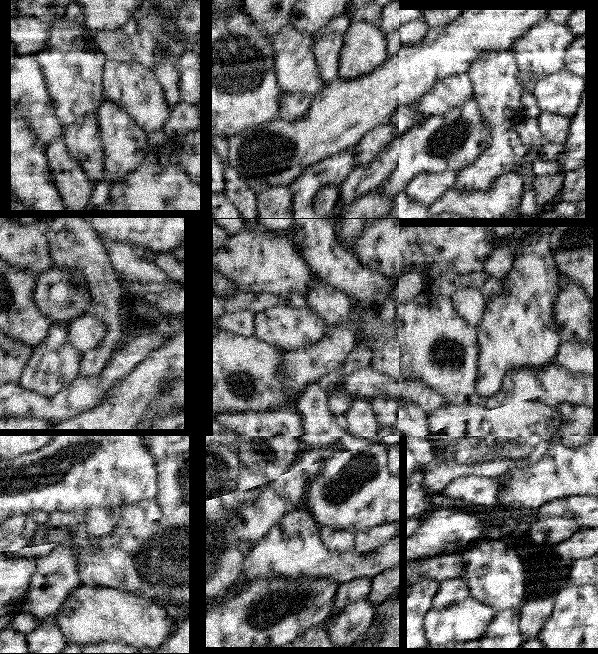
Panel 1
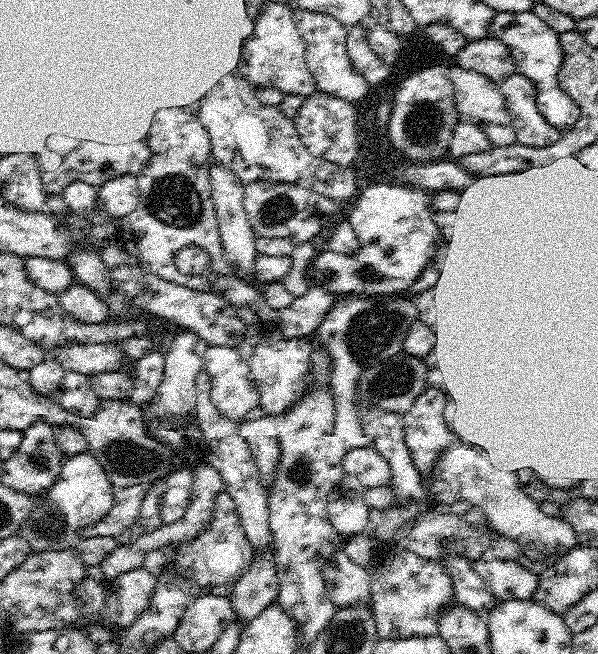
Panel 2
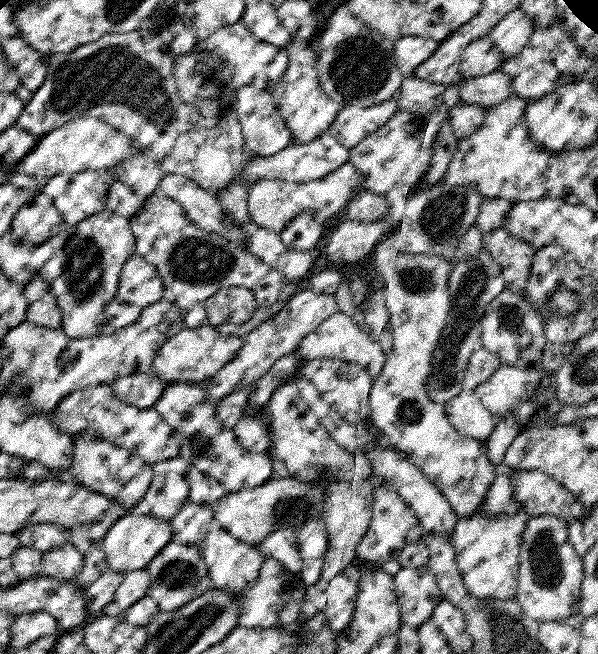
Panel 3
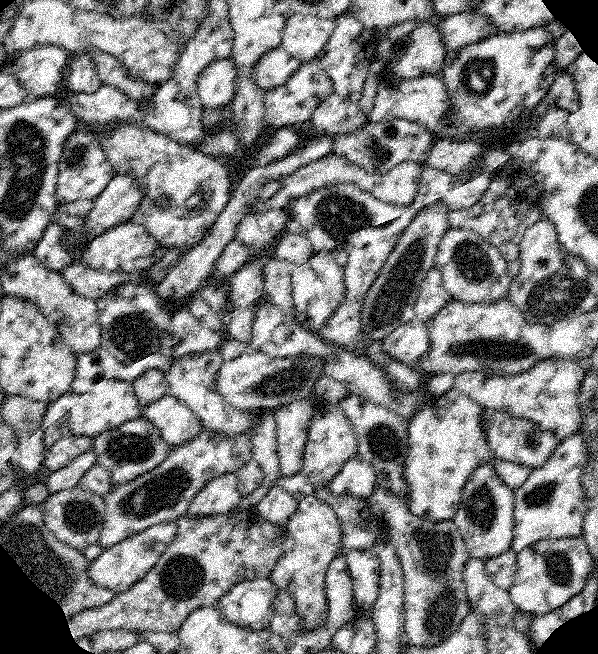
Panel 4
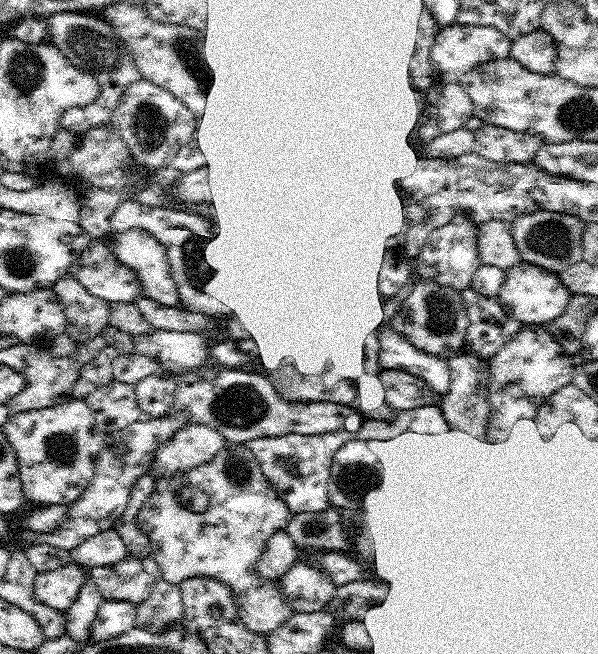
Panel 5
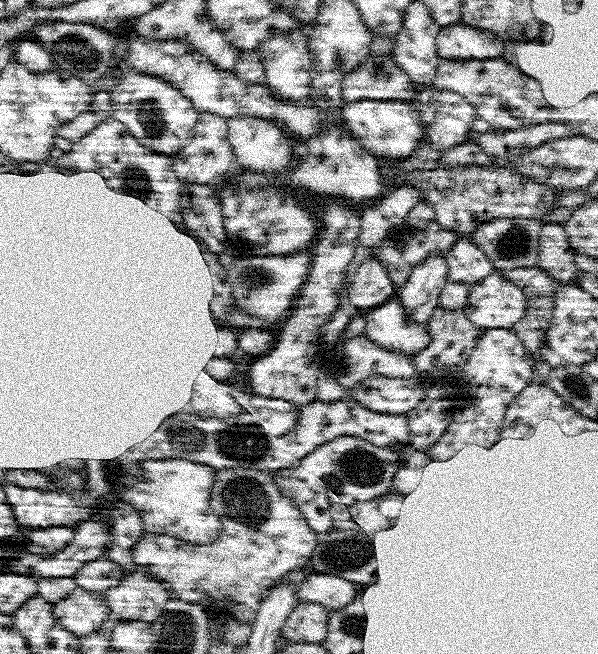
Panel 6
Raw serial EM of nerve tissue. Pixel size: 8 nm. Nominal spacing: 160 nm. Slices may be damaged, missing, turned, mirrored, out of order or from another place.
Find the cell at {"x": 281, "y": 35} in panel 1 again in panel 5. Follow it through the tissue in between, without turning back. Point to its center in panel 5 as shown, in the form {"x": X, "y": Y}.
{"x": 550, "y": 240}

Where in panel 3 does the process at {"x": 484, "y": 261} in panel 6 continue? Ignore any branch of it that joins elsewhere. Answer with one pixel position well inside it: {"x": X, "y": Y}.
{"x": 233, "y": 566}

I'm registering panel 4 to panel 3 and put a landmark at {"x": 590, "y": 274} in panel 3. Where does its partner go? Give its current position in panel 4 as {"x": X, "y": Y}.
{"x": 548, "y": 212}

